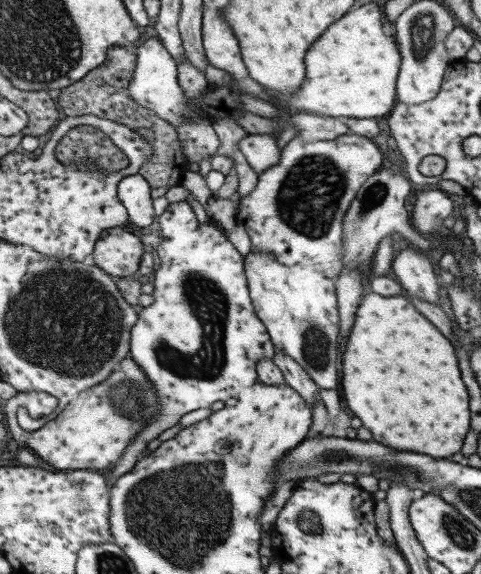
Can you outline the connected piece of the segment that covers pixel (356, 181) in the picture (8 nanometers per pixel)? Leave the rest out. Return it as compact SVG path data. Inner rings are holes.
M351 131L334 137L331 140L313 141L310 143L297 140L296 136L283 148L283 157L281 163L275 164L273 168L267 169L265 173L258 175L258 184L256 188L246 196L240 198L241 202L241 222L247 228L252 239L252 249L260 252L267 252L269 255L275 255L281 263L285 265L299 265L303 273L323 273L325 277L329 277L335 281L340 275L341 267L343 265L343 257L340 254L343 252L343 224L344 217L348 213L349 205L352 203L357 190L363 183L376 173L382 167L385 157L381 154L378 147L375 146L370 138L361 135L353 134Z

